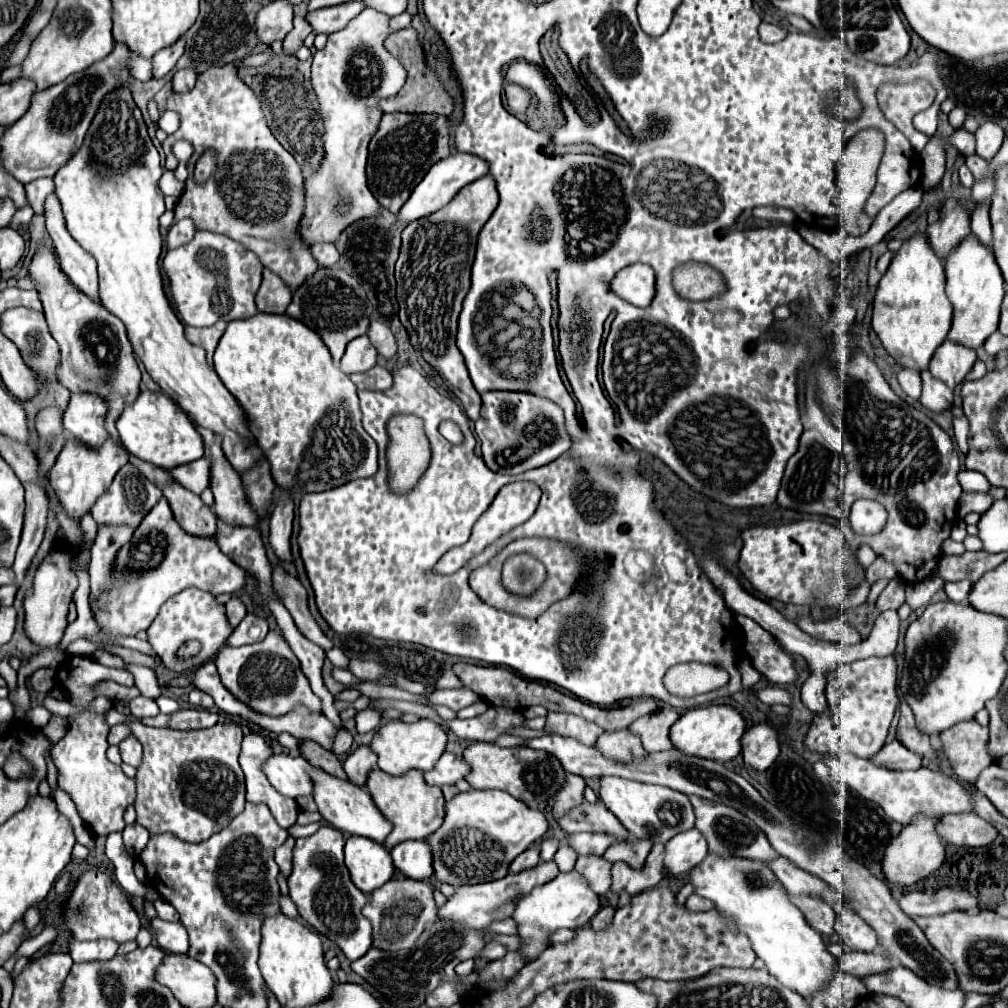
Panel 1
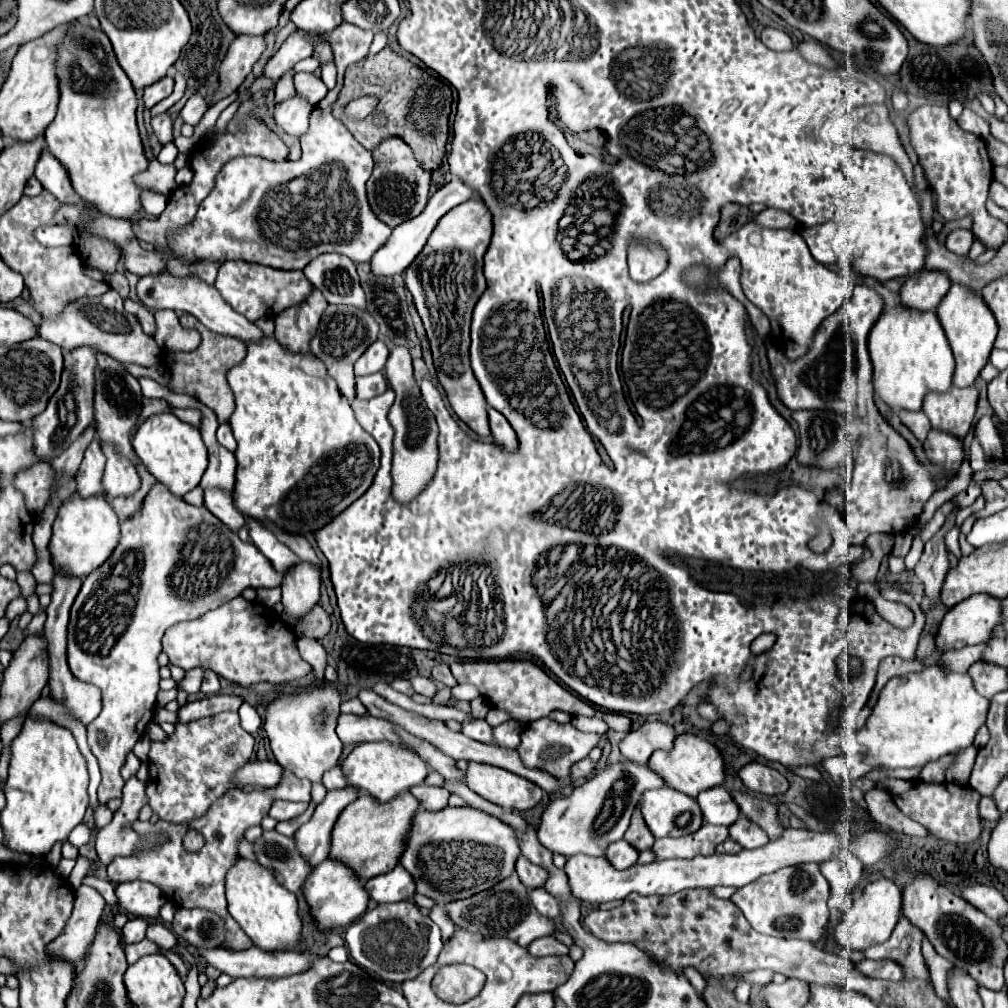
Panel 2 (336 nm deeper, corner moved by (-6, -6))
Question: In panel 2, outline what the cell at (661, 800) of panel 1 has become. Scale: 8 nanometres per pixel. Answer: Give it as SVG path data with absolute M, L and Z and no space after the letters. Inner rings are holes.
M658 788L648 790L642 796L642 814L656 838L664 836L684 836L692 834L702 826L702 810L698 802L678 790L672 788ZM688 814L688 824L680 826L680 816Z

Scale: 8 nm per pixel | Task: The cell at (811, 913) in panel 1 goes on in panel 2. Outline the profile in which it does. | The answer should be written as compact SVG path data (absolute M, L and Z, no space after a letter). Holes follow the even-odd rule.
M798 864L760 876L758 880L738 888L730 900L742 910L752 928L762 934L816 942L820 940L824 926L828 922L828 896L830 886L826 878L820 874L818 864Z

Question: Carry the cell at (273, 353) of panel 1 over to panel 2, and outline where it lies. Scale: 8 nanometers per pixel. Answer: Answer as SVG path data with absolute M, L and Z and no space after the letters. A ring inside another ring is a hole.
M264 338L260 344L248 344L246 358L228 372L228 384L236 400L236 410L228 420L238 442L234 506L246 518L272 522L286 534L310 538L370 488L380 466L380 448L356 422L350 402L338 392L318 358L290 354L274 338Z

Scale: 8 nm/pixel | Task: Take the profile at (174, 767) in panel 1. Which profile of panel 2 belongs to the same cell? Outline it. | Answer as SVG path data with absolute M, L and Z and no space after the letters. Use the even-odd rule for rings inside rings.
M222 712L218 716L192 720L190 724L176 724L176 732L166 742L156 742L150 748L150 778L146 786L150 808L168 822L190 822L206 814L210 804L232 788L234 772L250 760L254 752L254 738L240 726L236 712Z

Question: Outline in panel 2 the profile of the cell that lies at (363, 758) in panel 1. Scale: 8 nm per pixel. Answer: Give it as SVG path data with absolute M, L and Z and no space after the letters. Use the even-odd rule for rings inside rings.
M352 786L328 792L326 798L314 810L312 818L306 824L302 824L294 834L298 852L306 856L306 864L310 864L310 868L314 868L316 864L328 858L332 826L338 820L340 812L356 798L358 798L358 790Z

